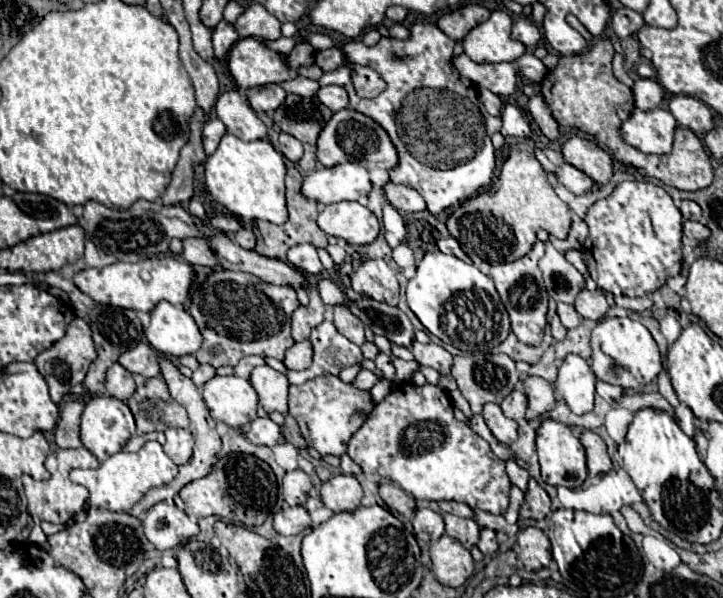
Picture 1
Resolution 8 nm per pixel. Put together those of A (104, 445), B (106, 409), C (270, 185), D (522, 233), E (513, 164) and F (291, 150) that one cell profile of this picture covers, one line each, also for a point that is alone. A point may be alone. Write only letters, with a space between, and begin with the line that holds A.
A B
C
D E
F

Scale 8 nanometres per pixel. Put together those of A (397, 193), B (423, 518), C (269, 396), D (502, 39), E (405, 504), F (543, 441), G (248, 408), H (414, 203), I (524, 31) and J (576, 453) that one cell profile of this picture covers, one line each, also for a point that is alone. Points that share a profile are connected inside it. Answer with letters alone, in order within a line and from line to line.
A H
B
C
D
E
F J
G
I

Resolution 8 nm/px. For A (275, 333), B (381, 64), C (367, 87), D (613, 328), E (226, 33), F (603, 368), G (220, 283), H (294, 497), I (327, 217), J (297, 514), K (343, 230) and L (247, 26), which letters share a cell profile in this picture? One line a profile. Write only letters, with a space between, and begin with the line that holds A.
A G
B
C
D F
E
H
I K
J
L

